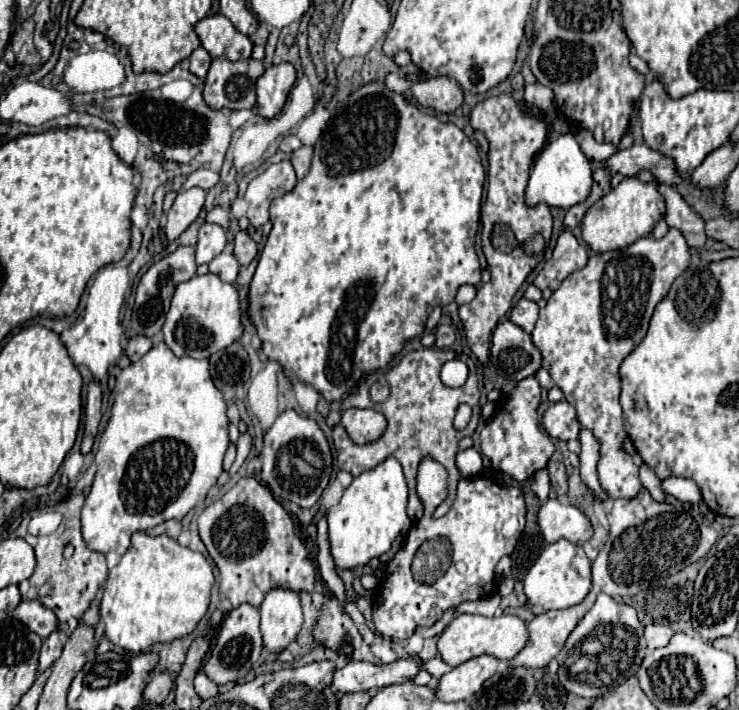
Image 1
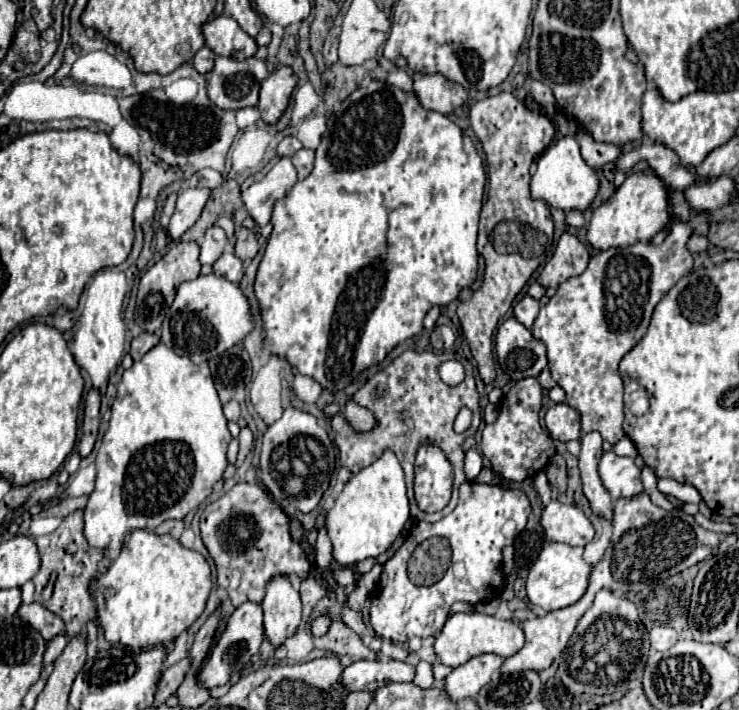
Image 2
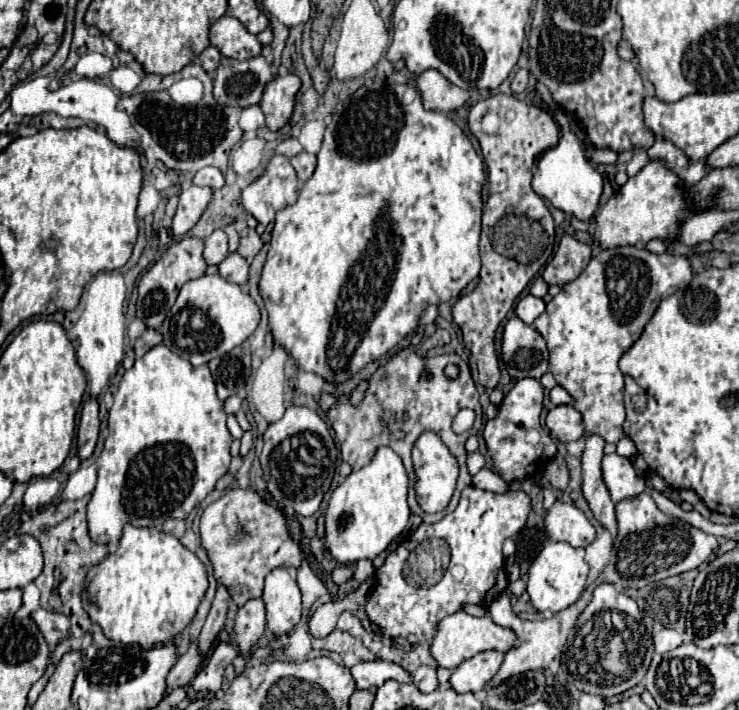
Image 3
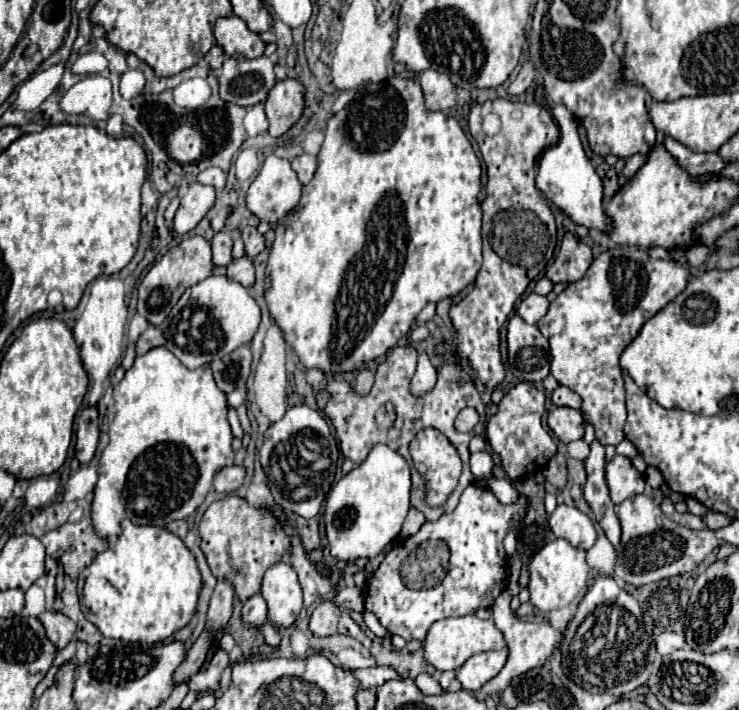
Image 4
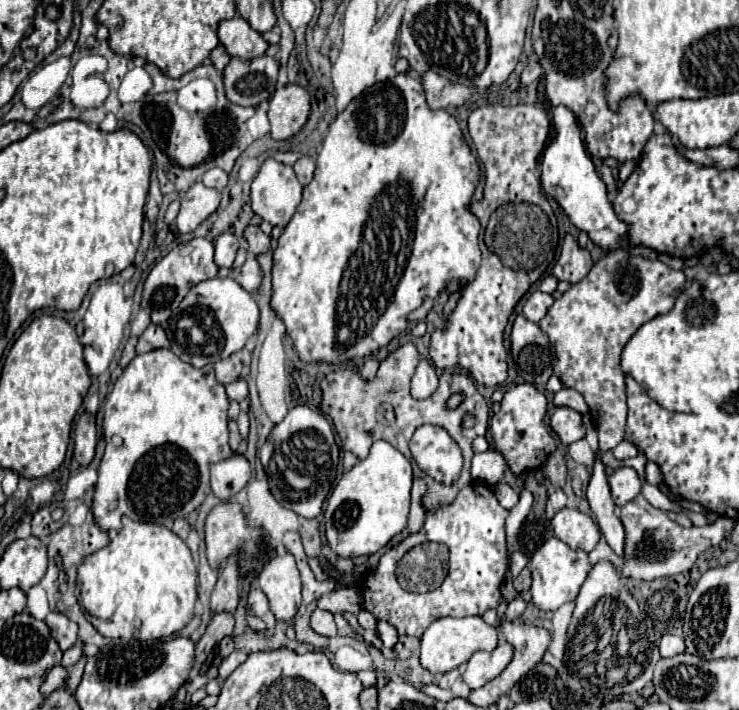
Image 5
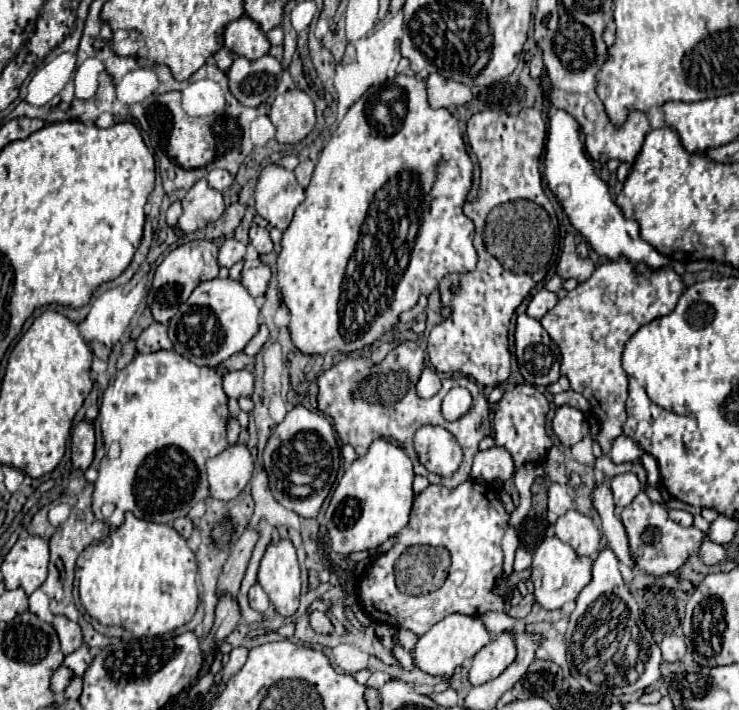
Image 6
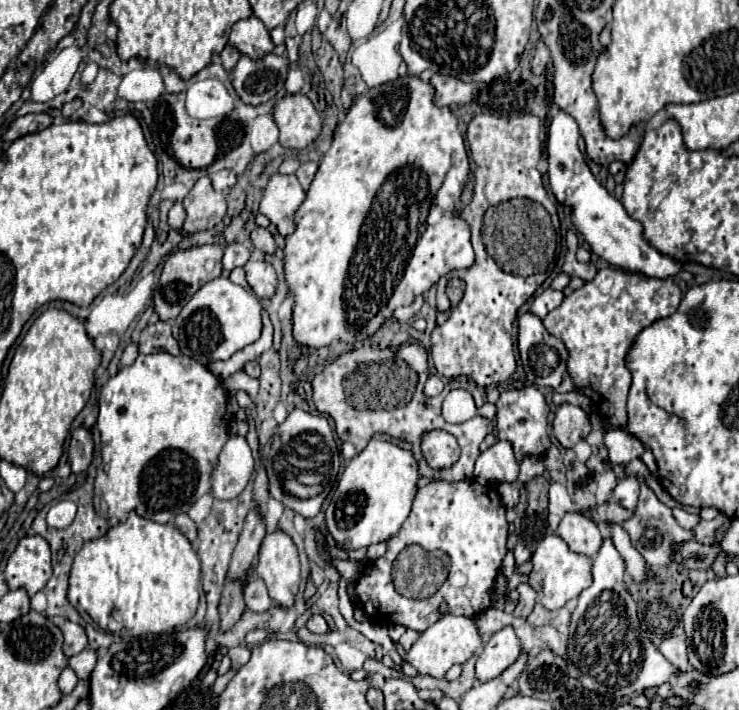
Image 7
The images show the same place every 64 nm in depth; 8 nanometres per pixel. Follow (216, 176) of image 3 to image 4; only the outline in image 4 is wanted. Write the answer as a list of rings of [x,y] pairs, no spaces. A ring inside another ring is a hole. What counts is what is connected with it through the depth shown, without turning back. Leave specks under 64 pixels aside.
[[[206,168],[206,170],[202,170],[202,172],[196,176],[196,180],[198,180],[200,184],[210,184],[210,186],[214,186],[218,192],[226,186],[226,174],[224,174],[220,168]]]

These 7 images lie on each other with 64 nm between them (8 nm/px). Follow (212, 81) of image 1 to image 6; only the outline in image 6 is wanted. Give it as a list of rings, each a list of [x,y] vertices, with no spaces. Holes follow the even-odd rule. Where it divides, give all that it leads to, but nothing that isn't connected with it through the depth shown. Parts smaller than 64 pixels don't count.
[[[266,54],[258,60],[246,60],[242,56],[234,58],[226,76],[230,92],[240,104],[260,106],[274,100],[282,72],[282,64],[274,56]]]

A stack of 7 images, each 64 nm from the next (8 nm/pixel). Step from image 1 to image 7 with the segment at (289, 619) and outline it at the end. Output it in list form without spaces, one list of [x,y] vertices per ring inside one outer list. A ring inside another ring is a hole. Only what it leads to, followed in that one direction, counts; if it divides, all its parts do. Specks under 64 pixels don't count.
[[[280,530],[266,534],[266,538],[260,546],[258,558],[260,560],[256,566],[256,576],[260,576],[264,580],[270,598],[282,608],[294,606],[294,596],[298,592],[298,586],[300,586],[300,562],[298,562],[298,552],[296,552],[292,538]]]

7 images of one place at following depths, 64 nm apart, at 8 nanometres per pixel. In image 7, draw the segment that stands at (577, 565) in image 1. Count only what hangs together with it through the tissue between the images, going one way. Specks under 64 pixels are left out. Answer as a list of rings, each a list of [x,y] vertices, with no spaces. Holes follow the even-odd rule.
[[[546,536],[532,554],[532,572],[530,572],[530,586],[536,590],[538,600],[548,610],[562,608],[568,600],[576,598],[588,584],[592,584],[592,560],[588,556],[576,554],[568,548],[568,544],[560,536]]]

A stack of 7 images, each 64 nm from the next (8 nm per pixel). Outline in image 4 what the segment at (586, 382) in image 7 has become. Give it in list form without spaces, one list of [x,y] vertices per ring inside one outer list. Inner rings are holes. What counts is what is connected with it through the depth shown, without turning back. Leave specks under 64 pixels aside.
[[[616,246],[602,252],[588,268],[588,272],[578,280],[568,284],[556,300],[550,304],[544,318],[538,320],[540,332],[550,342],[550,372],[562,384],[580,394],[582,416],[596,430],[596,438],[604,446],[617,446],[624,438],[626,406],[624,406],[624,380],[618,366],[624,348],[638,336],[646,320],[650,320],[658,310],[662,310],[670,300],[674,300],[688,284],[688,266],[676,260],[654,260],[646,250],[638,246]]]

